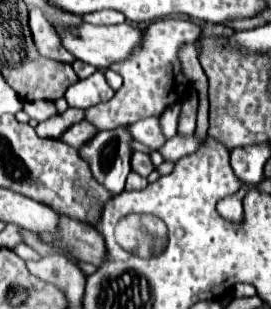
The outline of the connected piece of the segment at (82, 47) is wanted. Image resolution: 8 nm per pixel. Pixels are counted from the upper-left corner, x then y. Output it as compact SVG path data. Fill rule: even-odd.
M83 23L79 25L79 29L71 29L71 31L61 31L57 29L57 33L63 39L63 45L81 61L97 67L97 69L109 69L113 63L125 61L131 57L131 53L143 43L143 31L139 27L133 27L129 23L121 23L121 25L89 25Z

